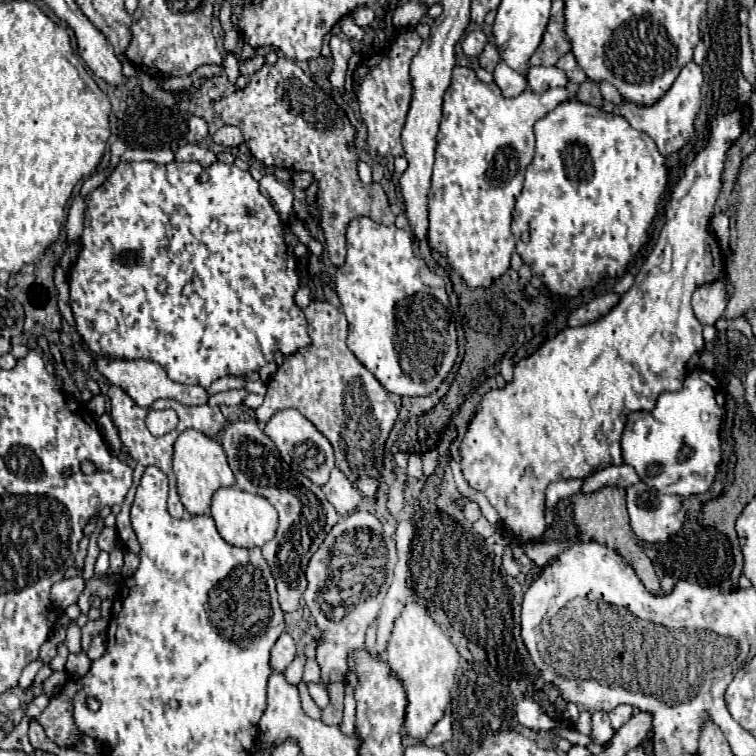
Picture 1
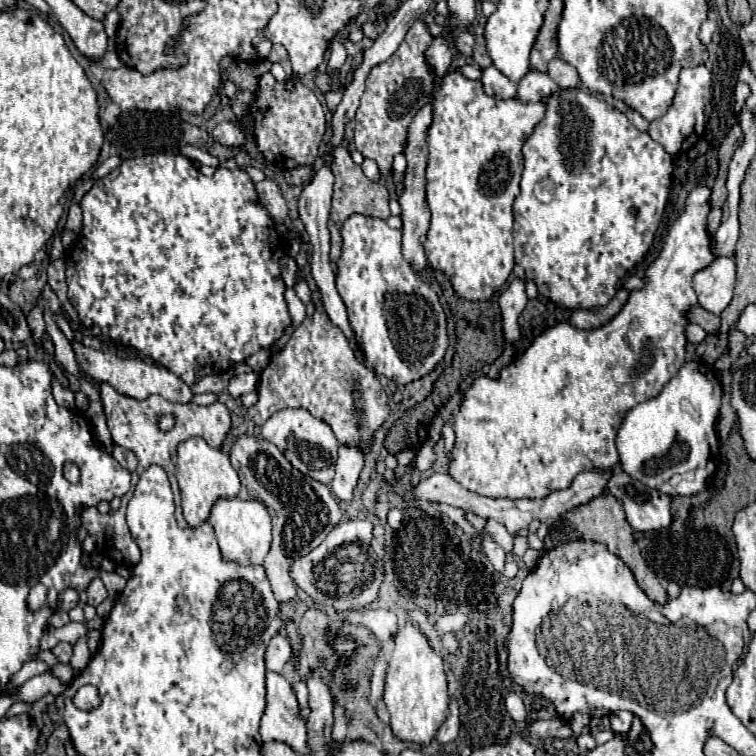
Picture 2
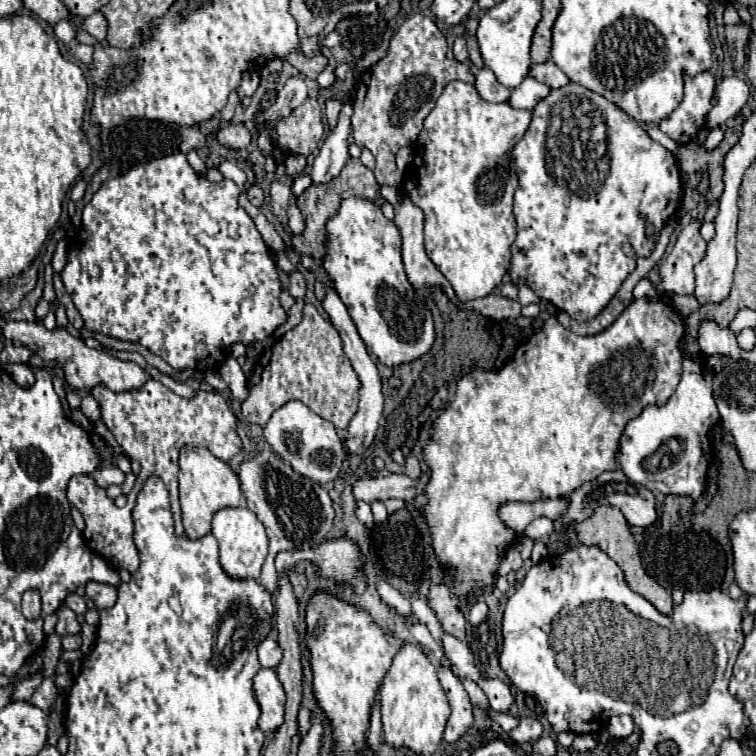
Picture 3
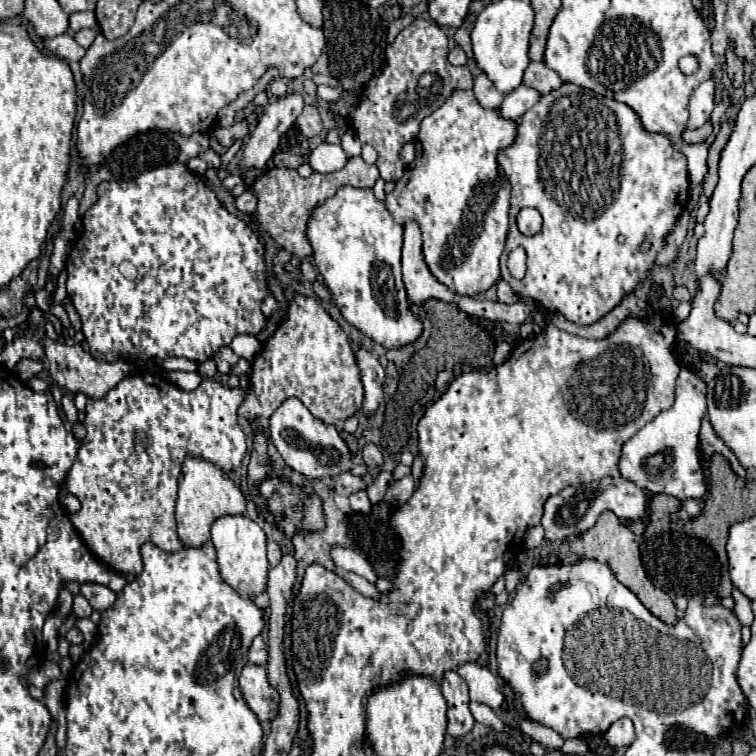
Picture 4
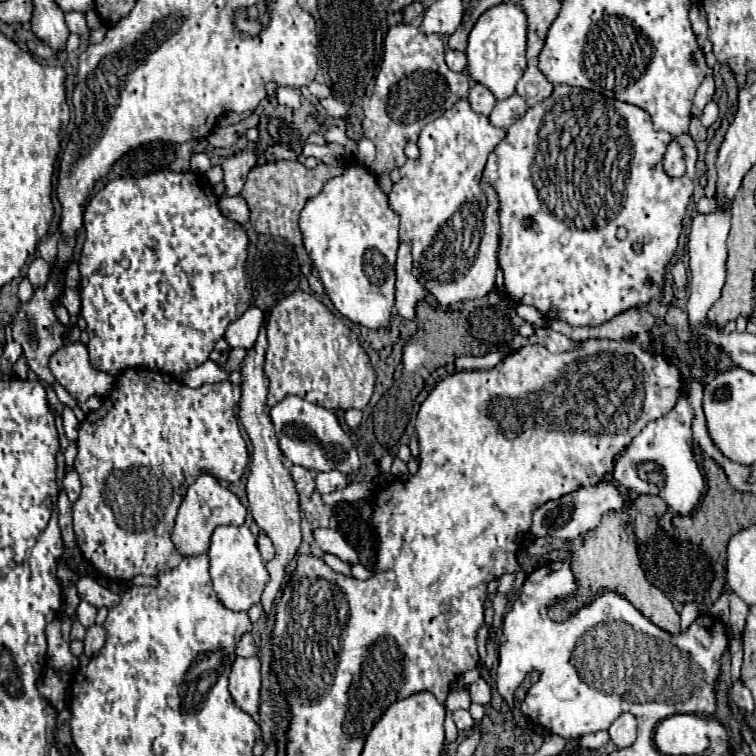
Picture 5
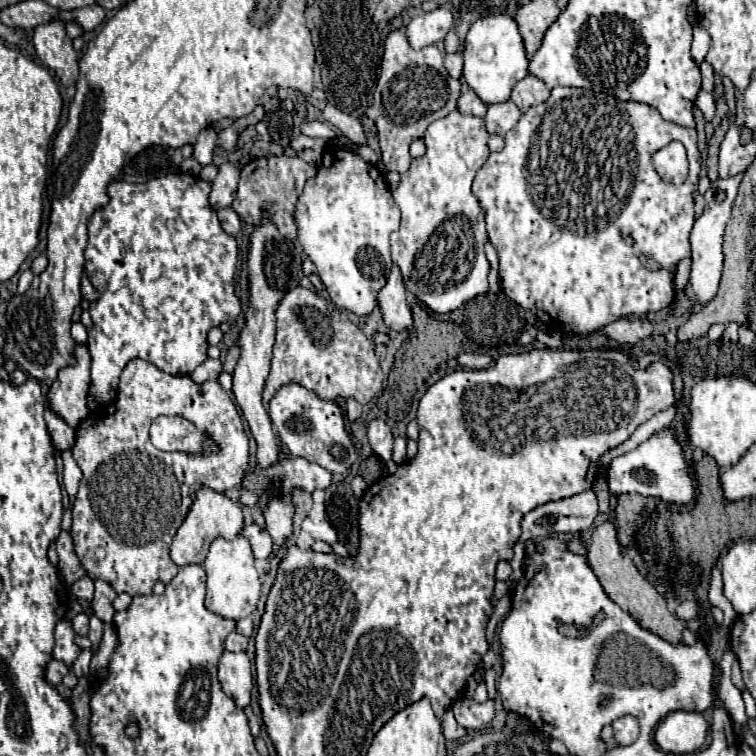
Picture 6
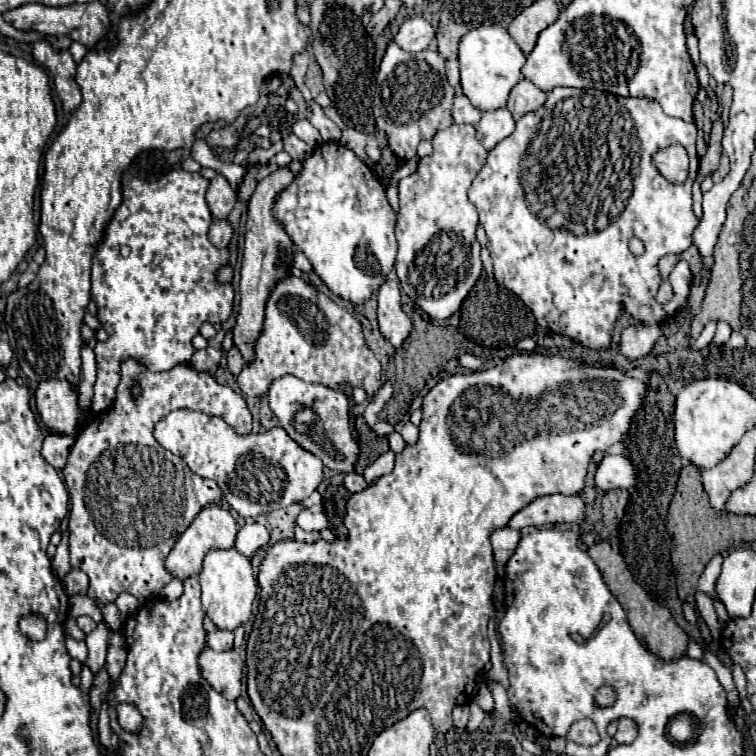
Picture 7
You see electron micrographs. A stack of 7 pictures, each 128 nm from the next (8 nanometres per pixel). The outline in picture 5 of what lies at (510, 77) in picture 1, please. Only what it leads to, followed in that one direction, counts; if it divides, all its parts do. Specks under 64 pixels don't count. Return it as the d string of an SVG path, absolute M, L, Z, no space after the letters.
M476 82L472 88L470 88L470 94L468 94L468 100L470 100L470 104L472 104L472 110L476 110L476 112L480 112L480 114L490 114L492 110L494 110L494 106L496 106L496 96L484 86L484 84L480 84L480 82Z

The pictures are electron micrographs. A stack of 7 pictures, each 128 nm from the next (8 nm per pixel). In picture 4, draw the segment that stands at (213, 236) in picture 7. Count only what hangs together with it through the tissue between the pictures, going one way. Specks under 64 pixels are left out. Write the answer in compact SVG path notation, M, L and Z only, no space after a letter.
M246 190L242 196L236 198L236 206L244 212L244 214L254 214L256 206L258 206L258 198L252 190Z

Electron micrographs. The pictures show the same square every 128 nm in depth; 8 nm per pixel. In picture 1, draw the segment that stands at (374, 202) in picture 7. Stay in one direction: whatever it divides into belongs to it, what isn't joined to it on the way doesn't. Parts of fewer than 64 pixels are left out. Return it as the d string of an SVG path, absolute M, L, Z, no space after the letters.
M354 218L350 224L348 224L348 230L346 230L346 262L344 266L336 268L336 294L342 302L342 310L348 318L348 348L352 350L352 354L376 376L376 380L392 394L398 394L398 396L408 396L408 398L420 398L420 396L430 396L434 394L440 384L446 380L448 372L452 370L454 362L456 362L456 356L458 356L458 340L456 340L456 324L454 324L454 318L452 318L452 306L450 306L450 300L448 300L448 292L446 292L446 280L440 278L436 272L432 272L426 264L426 260L422 260L418 254L416 254L416 248L414 248L414 240L412 240L412 234L406 232L406 230L398 230L394 224L392 226L384 226L384 224L378 224L374 222L372 218Z

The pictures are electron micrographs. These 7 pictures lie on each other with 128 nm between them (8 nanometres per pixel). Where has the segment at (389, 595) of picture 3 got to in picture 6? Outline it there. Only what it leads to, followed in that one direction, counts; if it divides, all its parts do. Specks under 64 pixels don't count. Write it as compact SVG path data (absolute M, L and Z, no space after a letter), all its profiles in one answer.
M306 518L302 522L302 530L308 532L314 540L322 540L322 542L328 542L328 544L336 544L338 542L338 536L334 532L334 528L328 524L328 522L312 522L310 518Z

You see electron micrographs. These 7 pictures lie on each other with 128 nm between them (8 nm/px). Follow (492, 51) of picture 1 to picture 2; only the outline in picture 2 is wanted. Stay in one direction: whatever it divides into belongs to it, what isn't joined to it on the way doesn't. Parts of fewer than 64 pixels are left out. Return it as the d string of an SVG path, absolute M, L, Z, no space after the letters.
M476 32L476 46L474 46L472 58L476 60L476 64L478 64L480 68L492 66L492 58L490 58L490 54L488 54L488 50L486 50L486 40L484 40L484 36L482 36L480 32Z

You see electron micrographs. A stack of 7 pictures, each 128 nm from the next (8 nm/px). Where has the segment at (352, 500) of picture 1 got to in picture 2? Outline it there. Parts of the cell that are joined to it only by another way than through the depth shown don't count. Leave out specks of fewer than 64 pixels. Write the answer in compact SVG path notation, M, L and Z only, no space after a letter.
M340 446L338 462L336 462L336 476L330 484L330 492L336 500L346 502L346 504L352 502L362 466L364 466L364 454L358 448Z

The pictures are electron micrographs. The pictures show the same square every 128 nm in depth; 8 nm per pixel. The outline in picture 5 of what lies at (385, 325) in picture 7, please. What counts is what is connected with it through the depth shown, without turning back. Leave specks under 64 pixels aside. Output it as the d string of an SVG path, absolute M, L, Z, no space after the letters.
M400 242L396 262L396 310L402 318L414 320L416 304L428 296L428 290L416 280L412 272L412 246Z

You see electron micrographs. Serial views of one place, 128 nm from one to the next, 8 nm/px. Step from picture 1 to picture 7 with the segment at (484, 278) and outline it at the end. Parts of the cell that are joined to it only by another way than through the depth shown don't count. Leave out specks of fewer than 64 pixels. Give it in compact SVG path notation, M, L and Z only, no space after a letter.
M450 124L444 130L438 130L432 138L434 152L418 162L416 172L400 180L400 208L396 224L398 256L396 256L396 274L400 278L400 288L434 320L450 318L464 302L472 286L484 274L480 260L480 242L476 242L478 212L468 200L468 188L474 176L486 164L488 150L476 136L476 128L470 124Z

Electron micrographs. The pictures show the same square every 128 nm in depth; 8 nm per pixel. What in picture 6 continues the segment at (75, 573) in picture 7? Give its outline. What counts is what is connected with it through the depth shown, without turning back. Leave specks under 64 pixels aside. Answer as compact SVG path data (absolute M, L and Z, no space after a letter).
M84 576L84 578L76 580L76 582L72 584L72 592L74 592L80 600L92 600L92 598L94 598L94 582L92 582L92 578Z

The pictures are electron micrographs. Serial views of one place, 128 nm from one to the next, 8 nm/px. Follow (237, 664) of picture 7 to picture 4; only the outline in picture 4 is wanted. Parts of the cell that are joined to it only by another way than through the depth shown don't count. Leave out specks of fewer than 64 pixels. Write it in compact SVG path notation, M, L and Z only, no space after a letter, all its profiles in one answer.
M248 664L240 676L240 688L246 698L246 704L258 716L260 722L270 722L276 718L280 696L274 686L268 682L268 672L264 666Z

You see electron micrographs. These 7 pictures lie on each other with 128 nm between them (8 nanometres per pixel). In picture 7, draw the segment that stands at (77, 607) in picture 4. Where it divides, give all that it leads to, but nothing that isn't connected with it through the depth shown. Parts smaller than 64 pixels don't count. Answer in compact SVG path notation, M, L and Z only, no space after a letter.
M100 622L100 624L86 636L86 646L88 646L86 666L96 674L96 672L104 666L106 648L108 648L108 628L106 628L104 622Z

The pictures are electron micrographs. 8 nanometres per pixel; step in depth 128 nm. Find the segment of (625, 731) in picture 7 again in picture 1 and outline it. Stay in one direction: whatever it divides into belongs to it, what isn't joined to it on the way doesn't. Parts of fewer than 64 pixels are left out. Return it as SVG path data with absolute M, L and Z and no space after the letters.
M620 704L620 706L616 706L616 708L610 712L610 722L612 722L614 730L618 730L624 722L628 722L630 716L632 716L632 712L634 712L634 708L632 708L630 704Z

